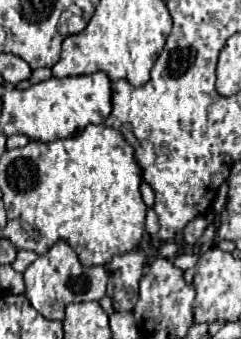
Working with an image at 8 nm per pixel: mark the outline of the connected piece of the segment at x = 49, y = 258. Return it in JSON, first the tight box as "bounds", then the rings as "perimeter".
{"bounds":[25,242,107,320],"perimeter":[[[57,242],[47,254],[39,256],[27,270],[25,270],[25,296],[31,302],[31,306],[51,320],[63,320],[65,306],[71,302],[89,302],[89,300],[101,300],[105,296],[107,286],[107,270],[103,266],[85,268],[77,252],[67,242]]]}

